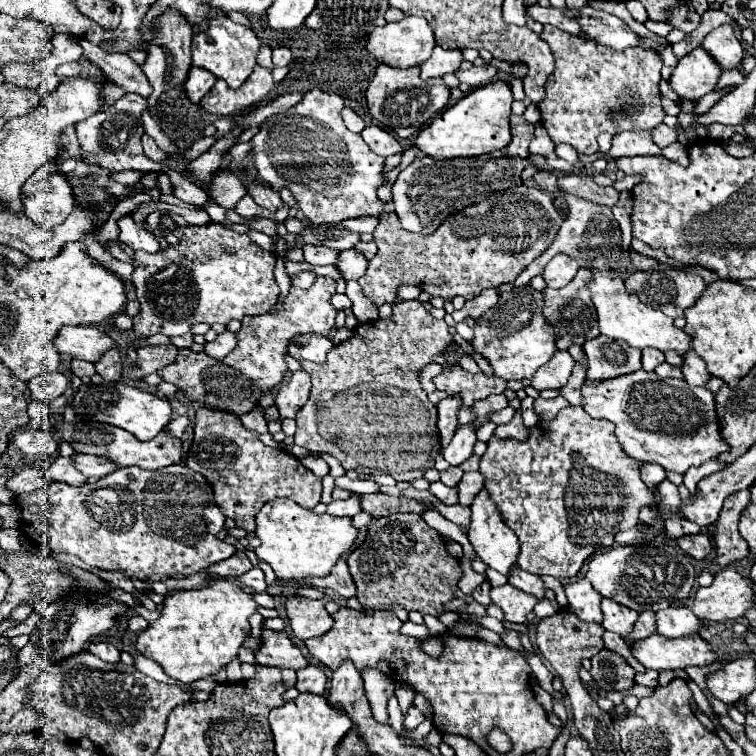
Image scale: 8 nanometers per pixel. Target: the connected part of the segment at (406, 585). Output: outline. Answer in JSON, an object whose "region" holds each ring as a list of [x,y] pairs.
{"region":[[[416,513],[372,519],[368,527],[360,529],[348,557],[348,567],[358,587],[356,597],[366,609],[390,609],[392,603],[400,603],[408,611],[420,611],[422,615],[430,613],[434,617],[444,611],[456,611],[462,617],[486,615],[484,605],[458,589],[462,569],[458,559],[446,553],[442,535],[430,527],[420,529],[420,517]]]}

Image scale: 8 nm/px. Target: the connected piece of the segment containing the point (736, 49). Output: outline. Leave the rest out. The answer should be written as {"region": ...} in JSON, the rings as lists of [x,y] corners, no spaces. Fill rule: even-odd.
{"region":[[[722,25],[706,35],[702,49],[710,53],[710,57],[726,71],[726,69],[738,69],[740,61],[744,57],[744,51],[738,43],[738,39],[732,33],[732,27]]]}

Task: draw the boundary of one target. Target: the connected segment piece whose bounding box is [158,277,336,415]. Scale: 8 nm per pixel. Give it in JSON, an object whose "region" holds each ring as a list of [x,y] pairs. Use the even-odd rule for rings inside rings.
{"region":[[[316,277],[310,289],[290,287],[278,313],[246,315],[241,329],[236,333],[238,343],[234,351],[228,353],[224,359],[210,359],[204,351],[194,353],[190,349],[180,349],[176,363],[164,367],[158,373],[164,381],[178,385],[180,391],[188,393],[188,397],[200,405],[230,411],[234,415],[248,413],[250,409],[254,409],[254,405],[258,405],[264,391],[270,391],[284,379],[288,371],[284,361],[286,345],[294,335],[332,335],[336,309],[330,305],[330,297],[334,293],[336,281],[332,277]]]}

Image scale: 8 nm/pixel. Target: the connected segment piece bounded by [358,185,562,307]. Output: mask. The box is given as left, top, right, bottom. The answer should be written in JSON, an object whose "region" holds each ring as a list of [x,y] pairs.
{"region":[[[528,185],[510,187],[486,201],[456,211],[428,237],[404,231],[394,213],[384,213],[374,231],[378,253],[358,283],[376,307],[392,303],[402,283],[416,285],[442,299],[454,299],[456,295],[474,299],[486,287],[512,283],[550,247],[560,223],[562,215],[550,197]]]}

